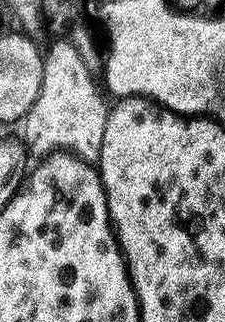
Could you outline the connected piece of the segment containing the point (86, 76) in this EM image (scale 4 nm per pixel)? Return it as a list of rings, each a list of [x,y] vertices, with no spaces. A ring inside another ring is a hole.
[[[71,39],[51,44],[43,53],[44,79],[36,103],[22,120],[23,141],[31,155],[44,156],[55,150],[69,150],[85,162],[97,163],[103,143],[109,105],[94,82],[92,70]]]

